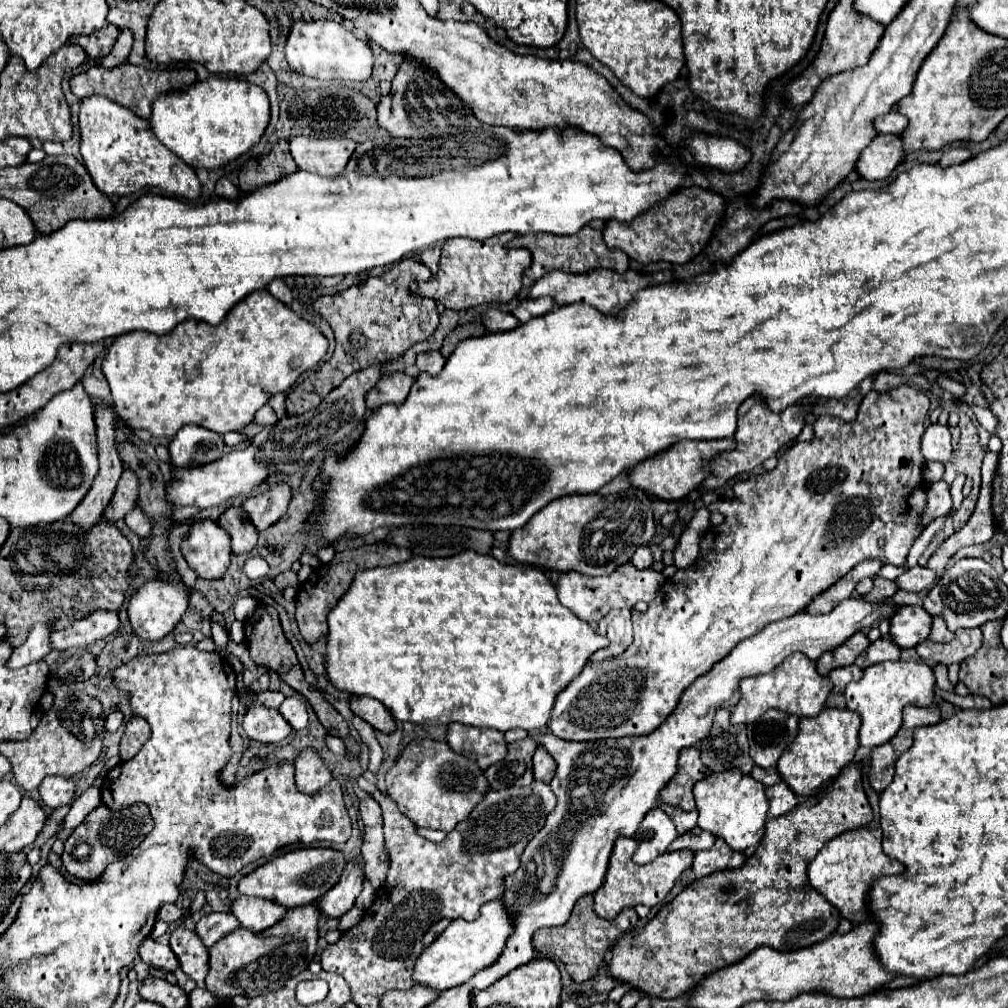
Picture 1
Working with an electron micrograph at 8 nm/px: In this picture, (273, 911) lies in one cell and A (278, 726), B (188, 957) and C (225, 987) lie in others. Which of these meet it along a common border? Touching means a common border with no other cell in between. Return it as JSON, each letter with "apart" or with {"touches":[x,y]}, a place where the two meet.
{"A":"apart","B":"apart","C":{"touches":[267,928]}}

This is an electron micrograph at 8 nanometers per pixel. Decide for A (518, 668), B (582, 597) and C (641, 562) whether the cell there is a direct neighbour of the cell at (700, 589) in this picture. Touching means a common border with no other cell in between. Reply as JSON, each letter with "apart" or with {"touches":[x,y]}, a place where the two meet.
{"A":{"touches":[560,692]},"B":{"touches":[657,592]},"C":"apart"}

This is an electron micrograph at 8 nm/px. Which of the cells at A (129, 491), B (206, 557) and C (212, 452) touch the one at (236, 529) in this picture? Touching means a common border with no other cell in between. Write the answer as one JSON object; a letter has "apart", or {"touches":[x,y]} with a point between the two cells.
{"A":"apart","B":{"touches":[228,535]},"C":"apart"}

